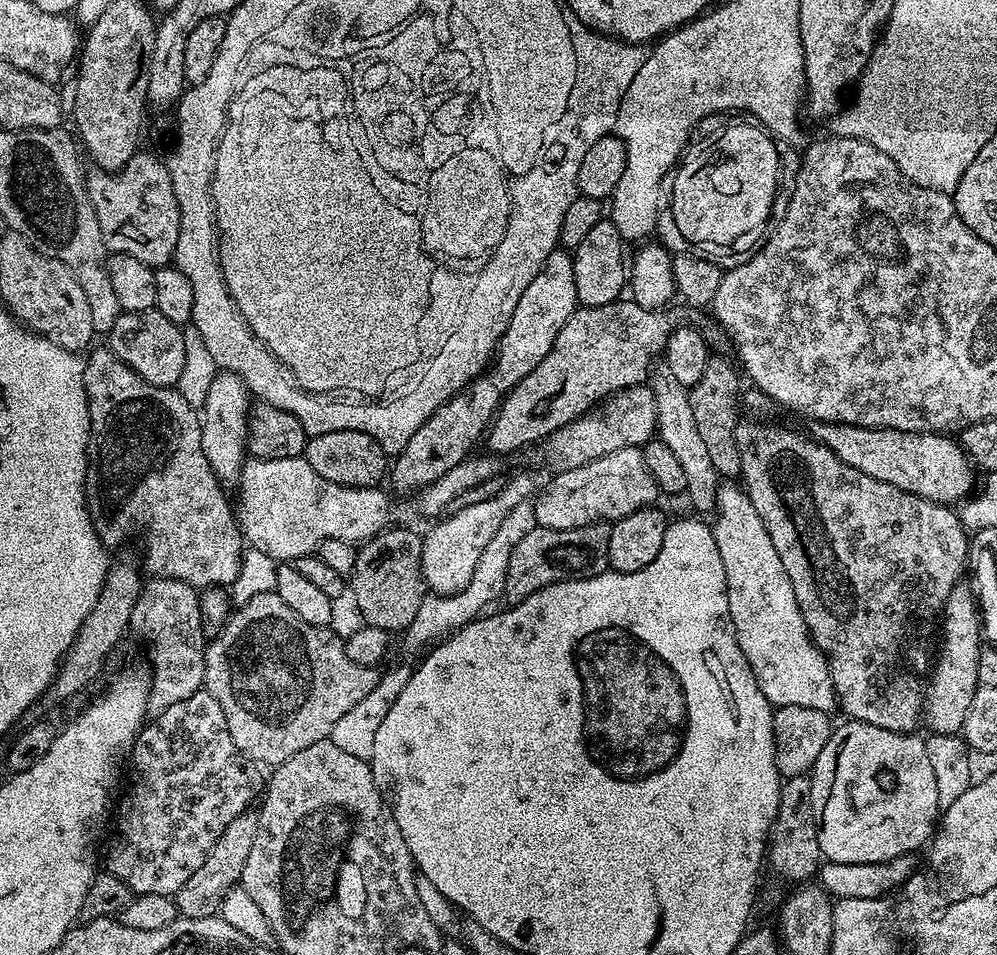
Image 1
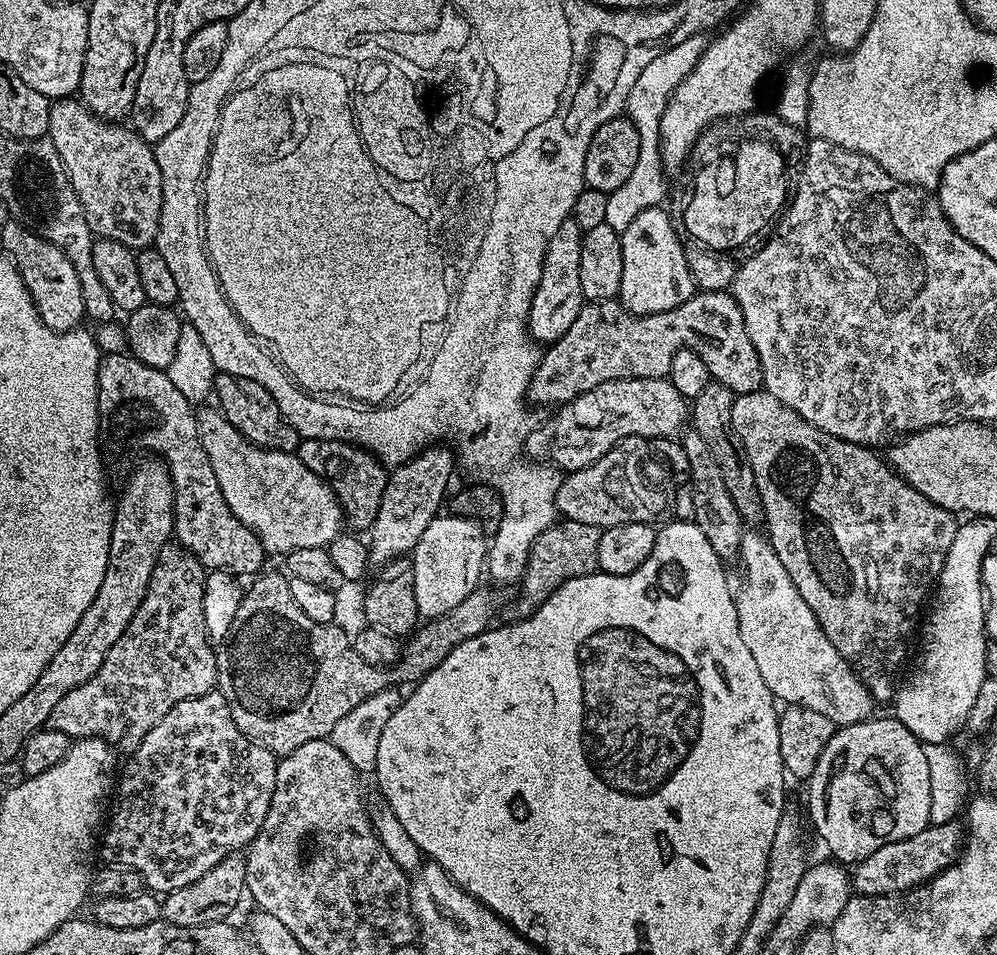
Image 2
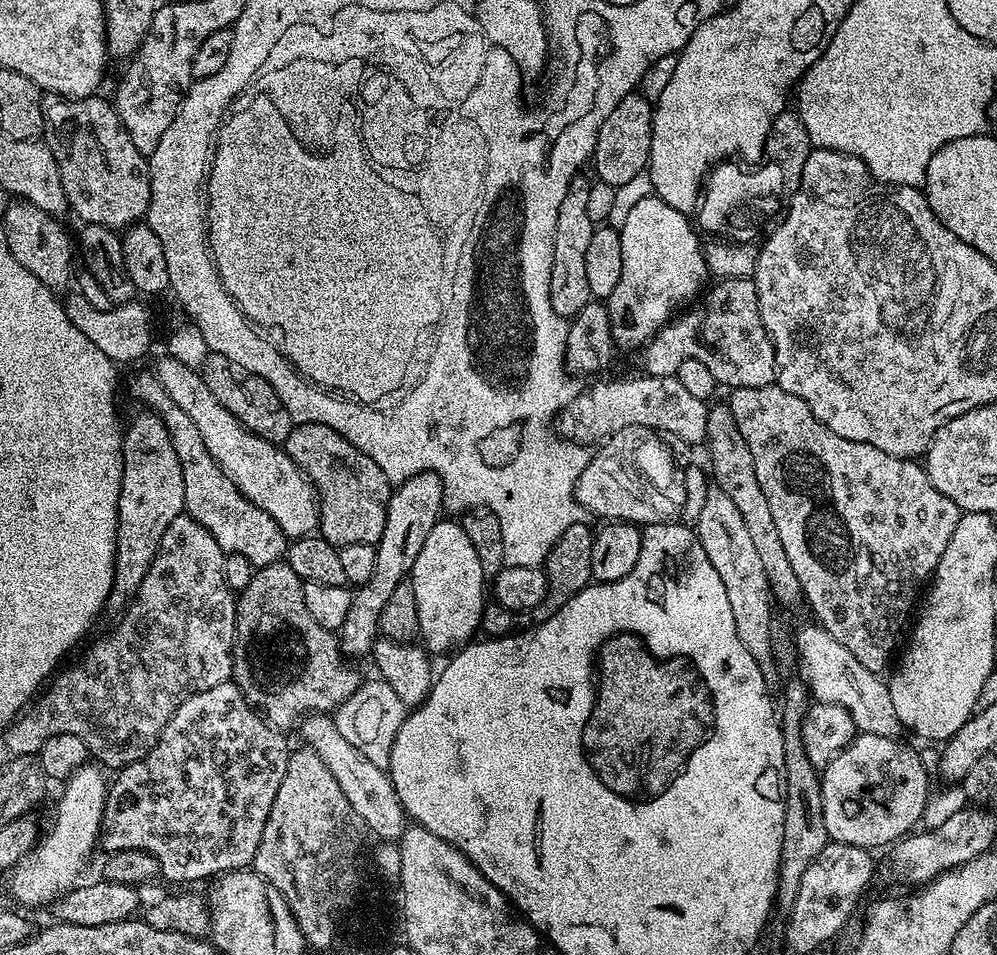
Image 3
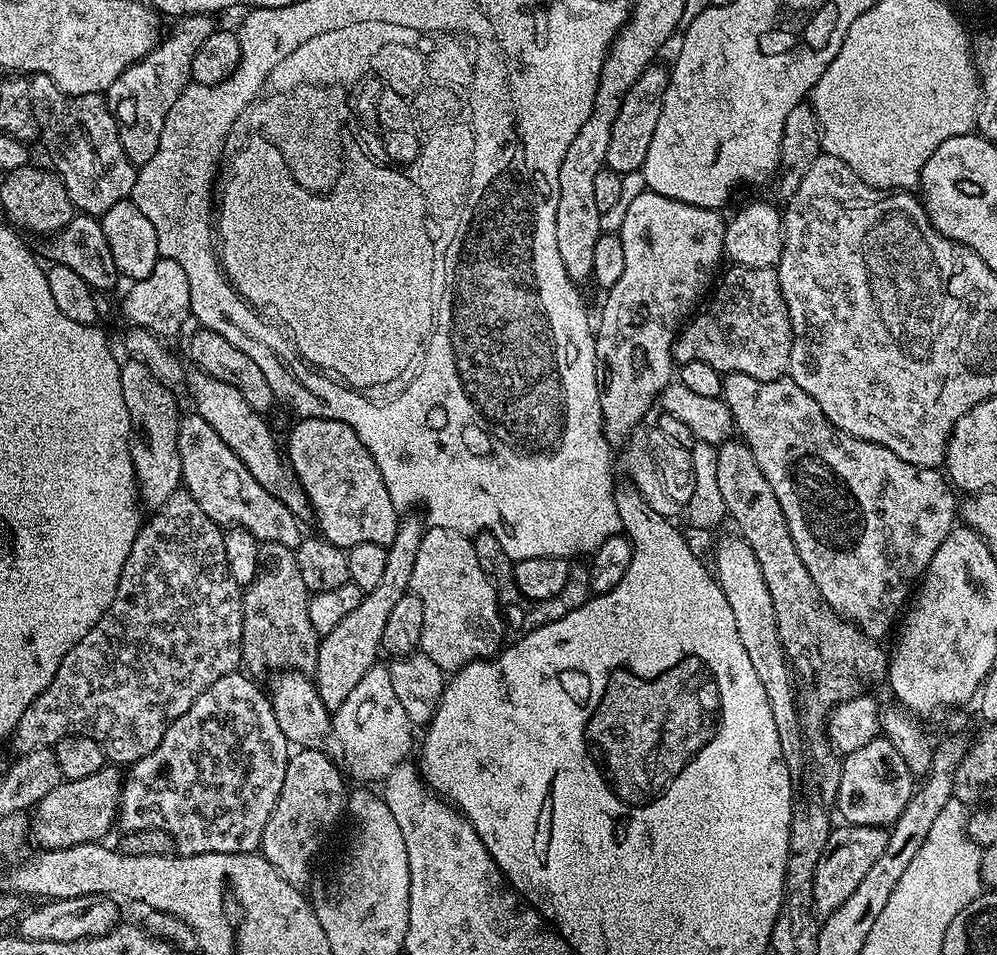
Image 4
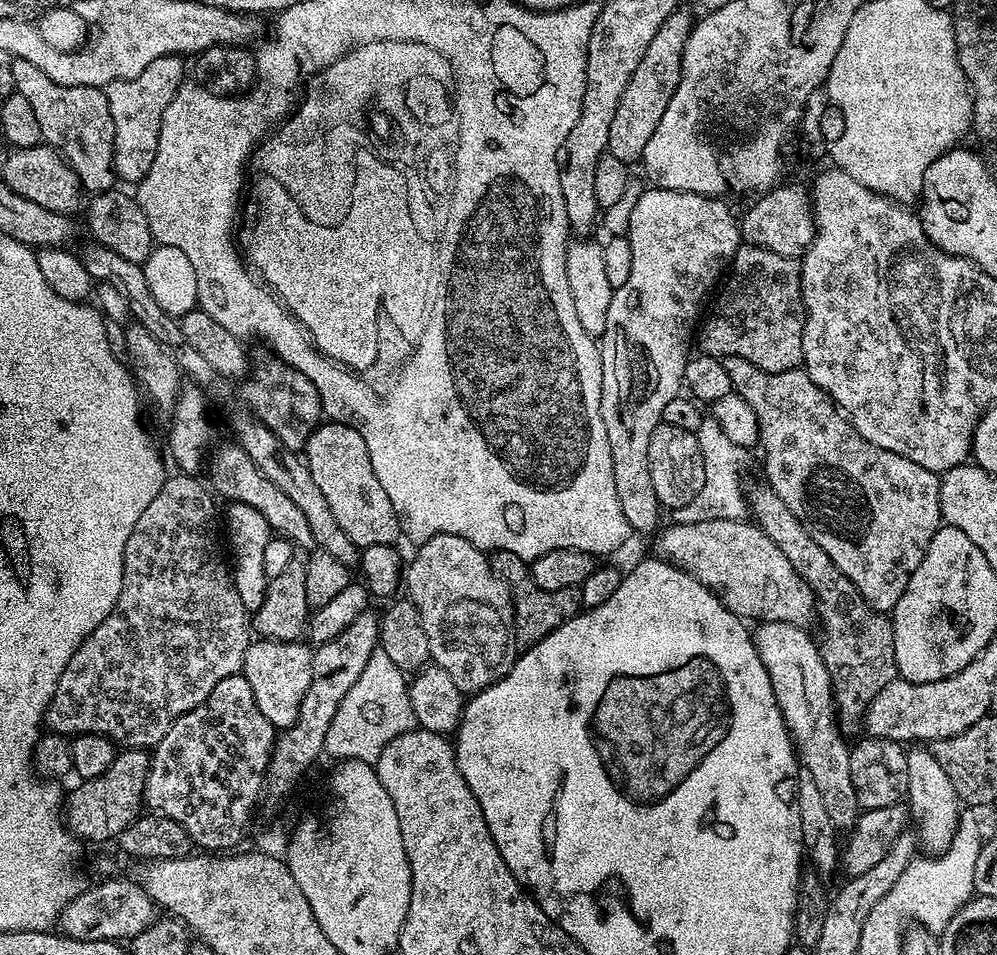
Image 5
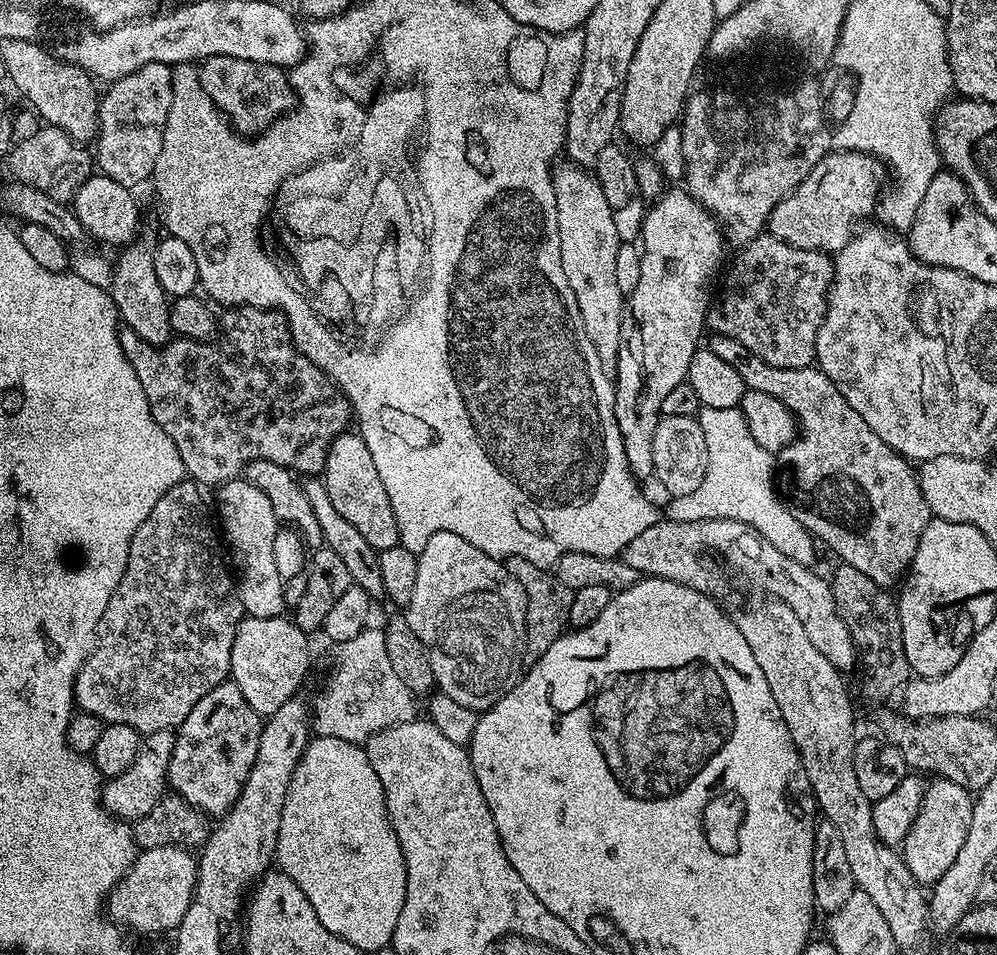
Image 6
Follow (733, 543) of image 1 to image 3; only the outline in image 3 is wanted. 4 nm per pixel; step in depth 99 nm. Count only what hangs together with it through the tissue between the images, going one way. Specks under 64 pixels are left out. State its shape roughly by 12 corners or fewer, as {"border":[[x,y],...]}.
{"border":[[815,622],[796,632],[799,675],[857,733],[899,737],[885,677]]}

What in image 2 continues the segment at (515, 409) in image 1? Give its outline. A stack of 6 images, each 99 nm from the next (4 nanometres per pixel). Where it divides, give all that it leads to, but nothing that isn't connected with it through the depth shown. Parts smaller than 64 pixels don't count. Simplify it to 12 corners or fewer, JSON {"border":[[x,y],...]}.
{"border":[[731,291],[649,316],[585,302],[528,400],[665,379],[683,348],[736,396],[764,375]]}

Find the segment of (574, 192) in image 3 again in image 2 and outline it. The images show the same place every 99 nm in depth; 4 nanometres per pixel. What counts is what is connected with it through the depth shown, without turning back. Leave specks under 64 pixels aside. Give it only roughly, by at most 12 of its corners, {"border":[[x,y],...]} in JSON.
{"border":[[570,218],[546,246],[528,334],[553,344],[584,305],[584,233]]}

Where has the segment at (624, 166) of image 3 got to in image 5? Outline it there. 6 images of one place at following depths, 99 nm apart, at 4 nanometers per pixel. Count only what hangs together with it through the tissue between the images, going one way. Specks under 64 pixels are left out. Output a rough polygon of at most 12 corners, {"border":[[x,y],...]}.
{"border":[[677,10],[614,110],[607,155],[643,157],[678,90],[694,16]]}

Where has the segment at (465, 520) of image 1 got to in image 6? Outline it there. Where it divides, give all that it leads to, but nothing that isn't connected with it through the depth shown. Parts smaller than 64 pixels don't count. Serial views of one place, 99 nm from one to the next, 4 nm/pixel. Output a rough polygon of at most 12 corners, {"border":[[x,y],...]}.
{"border":[[458,534],[406,606],[436,688],[477,714],[520,681],[526,594]]}

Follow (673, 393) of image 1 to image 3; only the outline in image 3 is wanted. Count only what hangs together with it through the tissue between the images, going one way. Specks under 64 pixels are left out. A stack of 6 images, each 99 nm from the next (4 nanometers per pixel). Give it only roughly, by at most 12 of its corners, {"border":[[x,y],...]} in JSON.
{"border":[[709,487],[696,537],[734,630],[768,685],[772,587],[726,490]]}

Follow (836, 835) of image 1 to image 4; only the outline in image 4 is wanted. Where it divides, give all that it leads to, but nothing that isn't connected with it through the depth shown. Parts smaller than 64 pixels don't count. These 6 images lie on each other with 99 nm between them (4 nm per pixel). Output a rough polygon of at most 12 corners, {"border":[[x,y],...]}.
{"border":[[877,738],[845,755],[847,824],[896,823],[913,791],[902,754]]}

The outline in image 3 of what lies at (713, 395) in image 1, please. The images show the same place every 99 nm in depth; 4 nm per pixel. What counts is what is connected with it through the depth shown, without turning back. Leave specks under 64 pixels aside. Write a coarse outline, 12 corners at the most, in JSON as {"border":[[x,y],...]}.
{"border":[[727,403],[709,407],[715,487],[730,494],[773,597],[802,596],[750,446]]}

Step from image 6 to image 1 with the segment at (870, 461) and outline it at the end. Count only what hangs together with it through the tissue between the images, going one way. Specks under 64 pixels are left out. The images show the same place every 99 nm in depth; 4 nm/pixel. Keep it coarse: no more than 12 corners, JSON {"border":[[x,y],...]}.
{"border":[[741,419],[848,720],[915,733],[970,560],[946,504]]}

